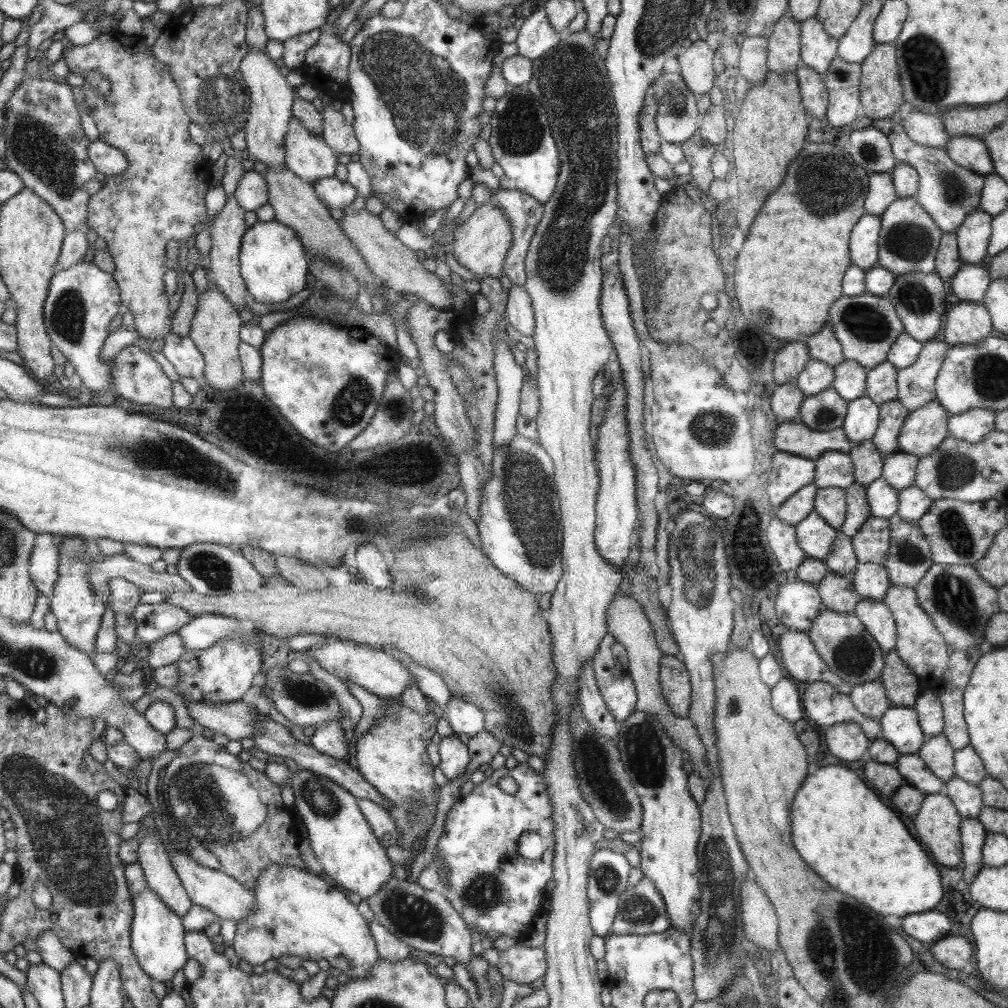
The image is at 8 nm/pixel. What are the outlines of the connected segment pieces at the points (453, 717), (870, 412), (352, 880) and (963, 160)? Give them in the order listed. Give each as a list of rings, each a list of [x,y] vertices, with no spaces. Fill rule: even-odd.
[[[451,696],[445,704],[444,718],[448,720],[454,733],[475,737],[480,731],[484,731],[484,712],[475,704]]]
[[[866,395],[850,402],[842,428],[853,446],[871,441],[875,437],[881,420],[879,407]]]
[[[267,762],[265,772],[276,784],[281,787],[289,784],[294,791],[294,810],[299,822],[306,826],[310,846],[323,866],[323,875],[345,892],[354,892],[358,898],[368,900],[374,896],[393,875],[393,862],[363,815],[359,800],[336,781],[302,769],[292,773],[288,765]]]
[[[974,136],[950,137],[945,148],[951,159],[972,172],[987,176],[995,172],[994,161],[987,143]]]

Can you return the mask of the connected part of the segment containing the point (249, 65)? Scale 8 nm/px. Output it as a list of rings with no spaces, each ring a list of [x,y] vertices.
[[[249,51],[241,62],[243,77],[251,91],[250,115],[247,117],[246,141],[250,159],[260,160],[268,166],[268,171],[286,169],[286,136],[290,120],[294,114],[294,90],[280,74],[278,66],[272,62],[266,51]]]

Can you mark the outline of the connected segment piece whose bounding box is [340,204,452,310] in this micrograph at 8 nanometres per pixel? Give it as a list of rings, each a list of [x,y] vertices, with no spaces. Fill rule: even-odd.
[[[352,205],[343,208],[344,216],[340,222],[343,231],[353,241],[355,248],[358,248],[360,256],[368,264],[371,272],[374,272],[383,284],[398,292],[409,292],[419,299],[430,303],[435,309],[449,310],[450,292],[435,273],[424,268],[416,256],[416,251],[404,246],[389,230],[384,228],[380,216],[370,213],[366,209],[354,211]]]

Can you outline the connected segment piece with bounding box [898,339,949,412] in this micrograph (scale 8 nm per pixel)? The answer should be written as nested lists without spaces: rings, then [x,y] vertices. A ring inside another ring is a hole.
[[[942,339],[926,341],[919,359],[911,367],[898,370],[898,399],[909,412],[935,400],[936,379],[943,368],[948,349],[949,344]]]

